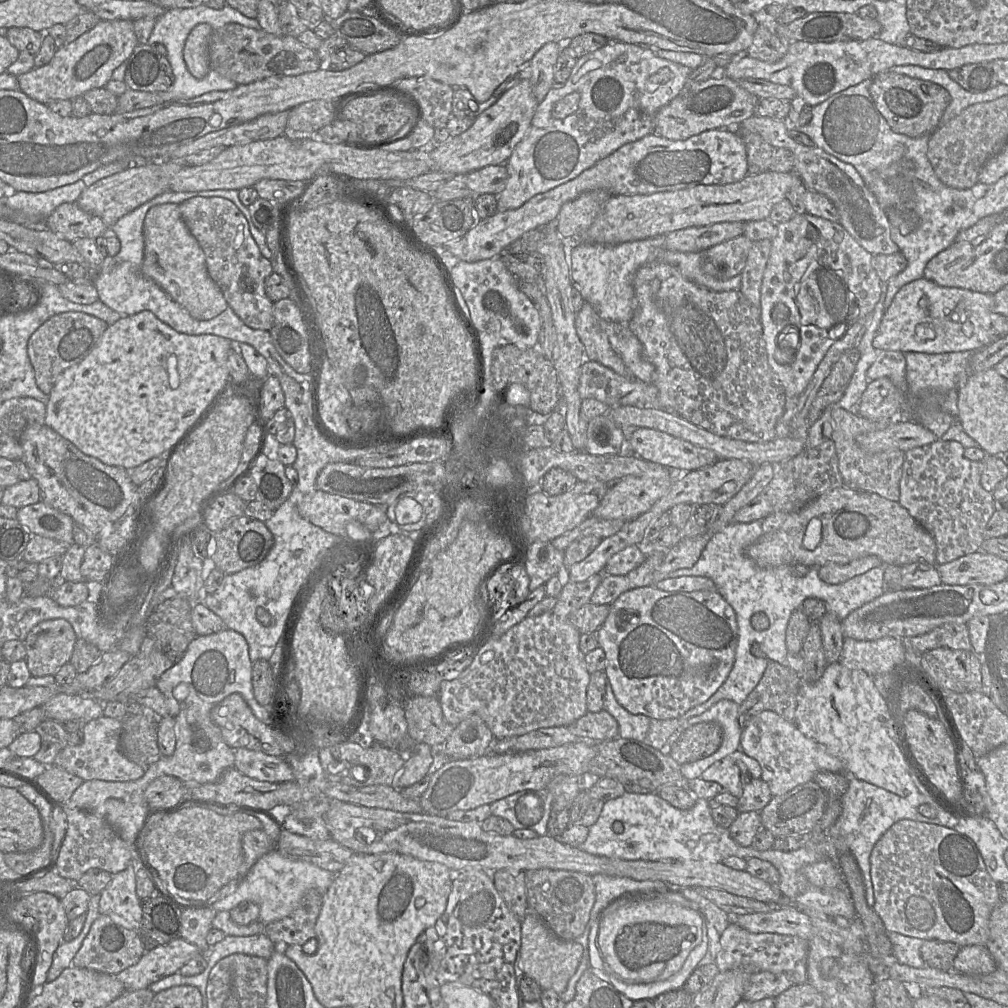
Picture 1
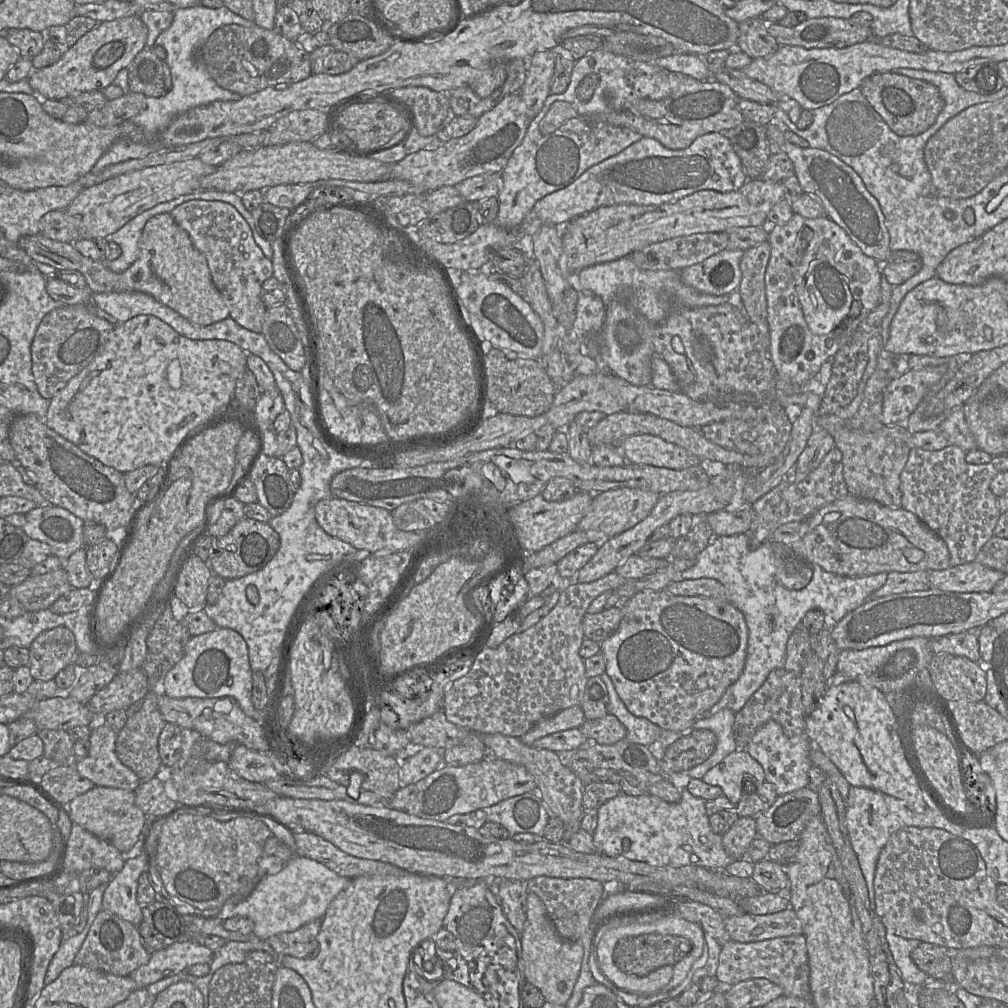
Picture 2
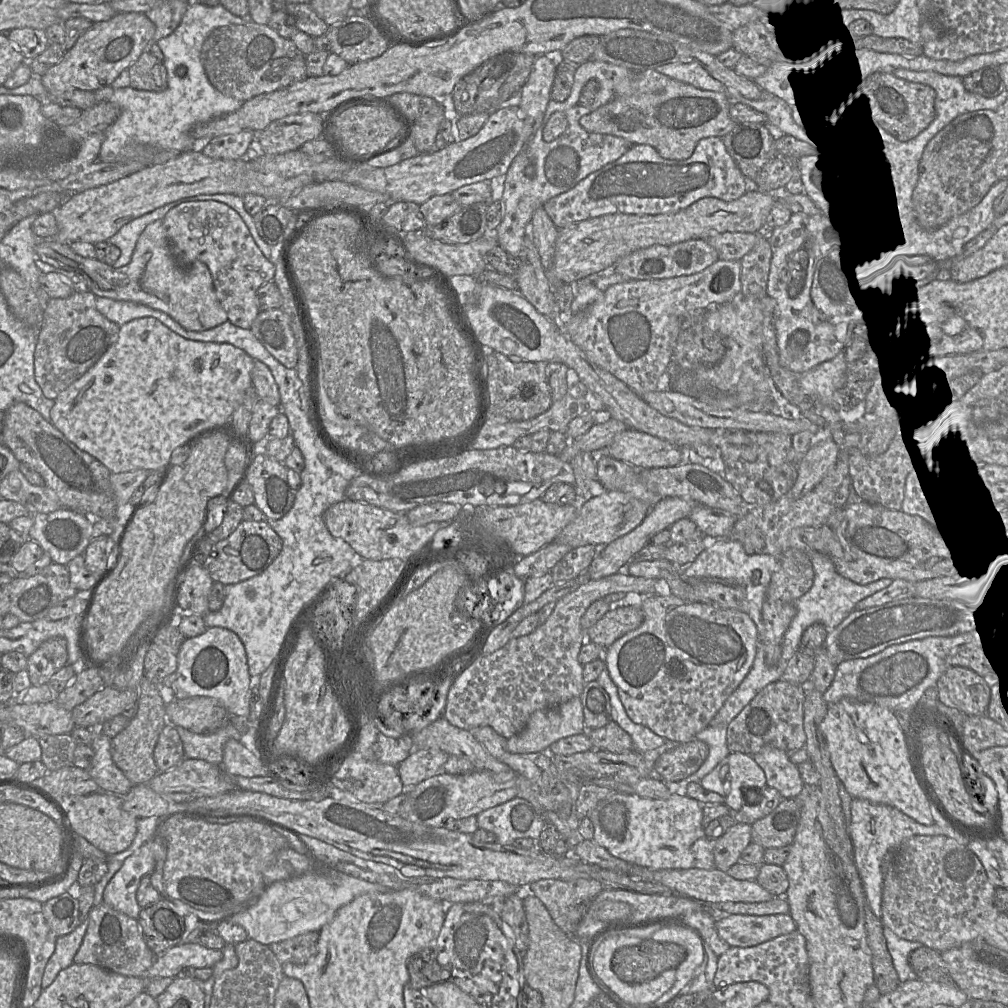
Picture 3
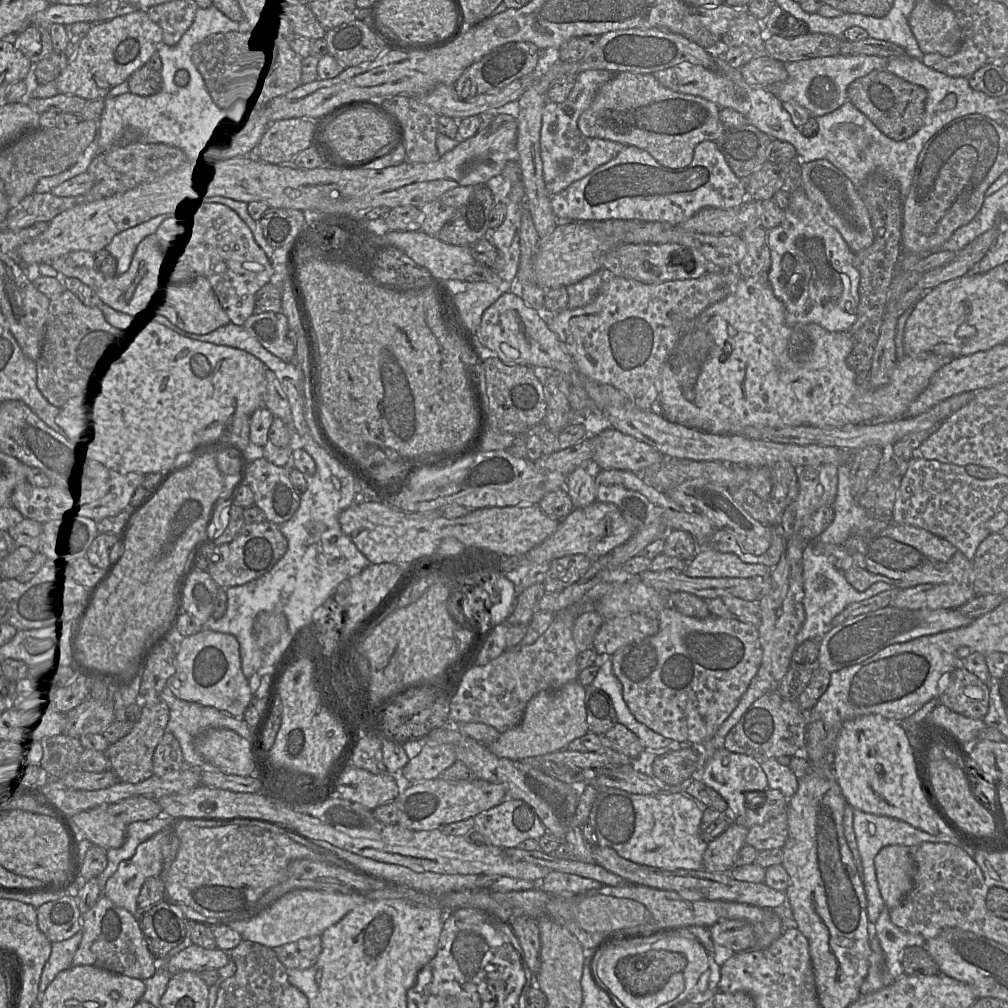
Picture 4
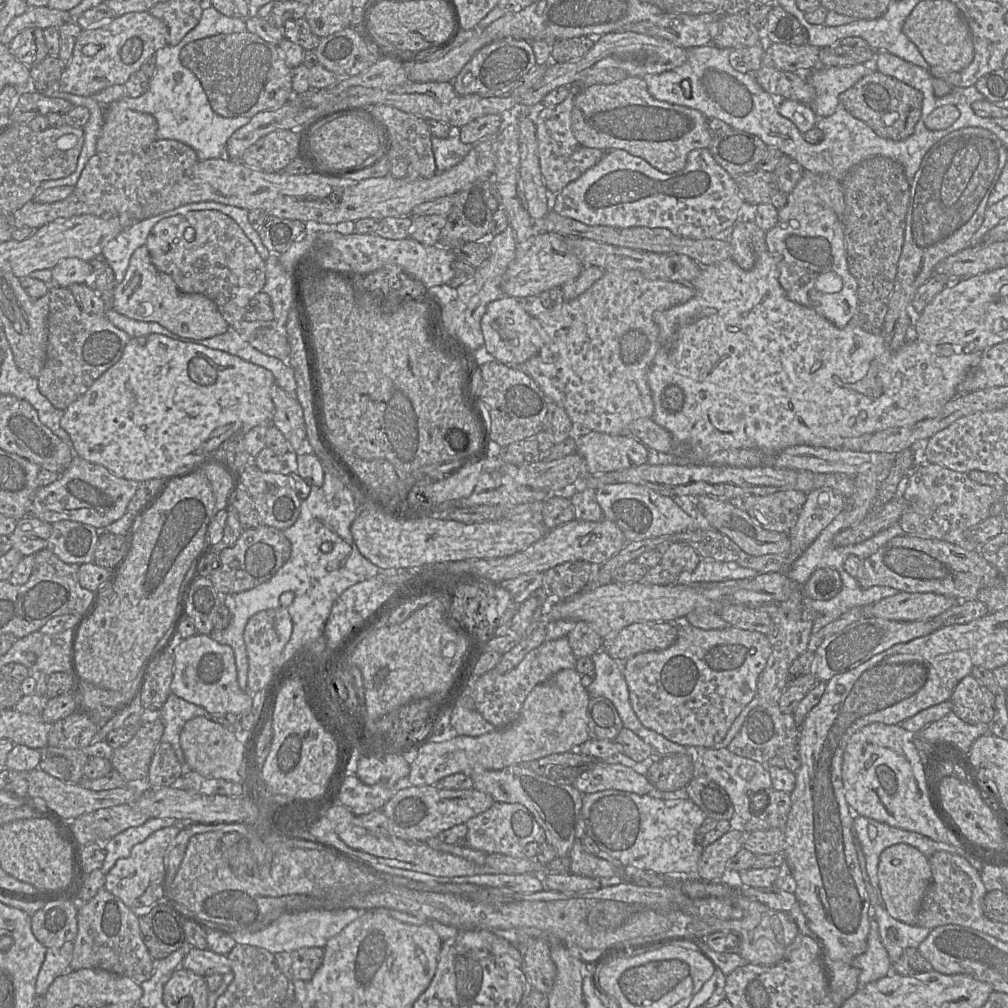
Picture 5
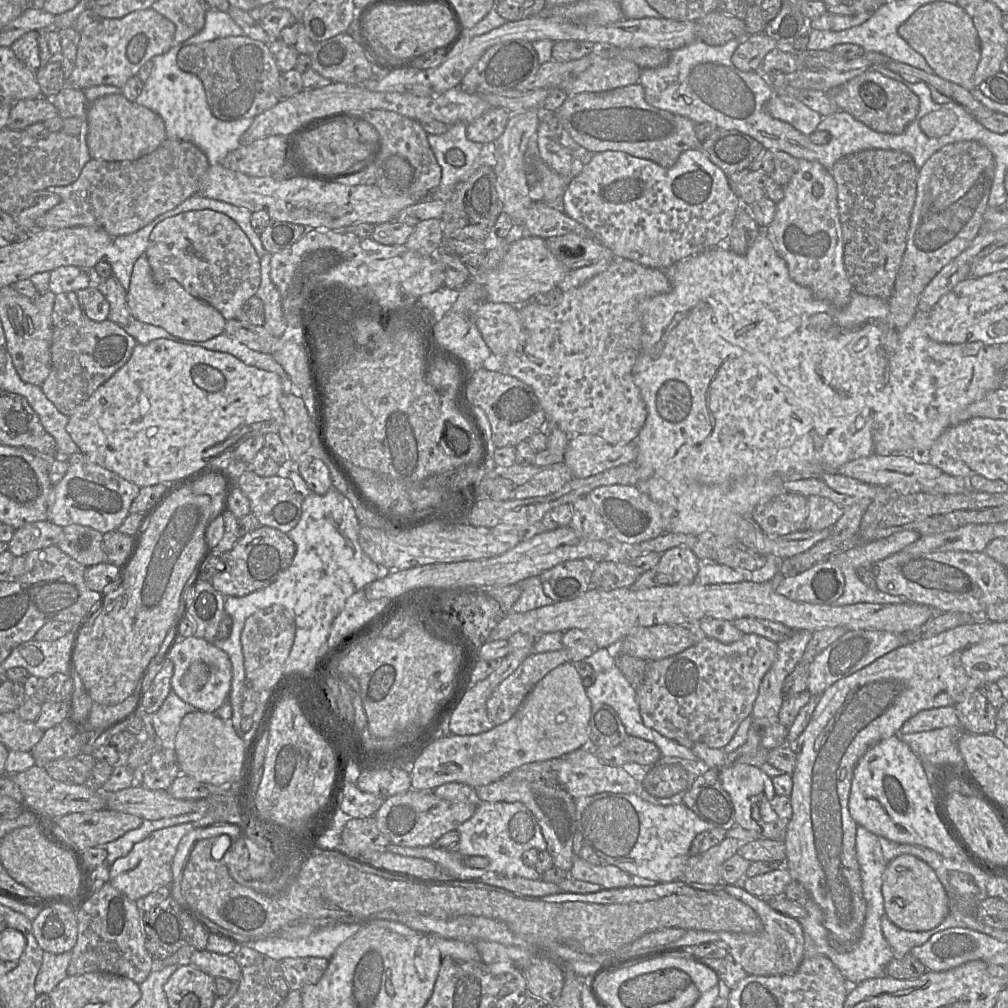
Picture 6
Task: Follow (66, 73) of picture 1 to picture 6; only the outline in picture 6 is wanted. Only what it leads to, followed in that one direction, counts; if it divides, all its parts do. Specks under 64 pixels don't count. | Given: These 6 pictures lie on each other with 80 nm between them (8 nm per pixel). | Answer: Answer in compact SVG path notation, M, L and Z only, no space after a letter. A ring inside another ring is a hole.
M151 7L129 13L122 18L100 19L80 33L73 71L67 79L68 86L81 90L99 85L112 85L123 88L127 80L137 75L148 60L166 53L173 46L175 25Z

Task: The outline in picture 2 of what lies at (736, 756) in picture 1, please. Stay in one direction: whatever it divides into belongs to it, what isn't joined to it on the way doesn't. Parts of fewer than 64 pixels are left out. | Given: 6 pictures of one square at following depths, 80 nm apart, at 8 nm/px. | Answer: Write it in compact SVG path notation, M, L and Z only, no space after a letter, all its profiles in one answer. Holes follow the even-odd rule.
M737 749L727 755L702 780L706 784L719 786L722 794L735 805L741 799L745 782L753 782L750 789L755 789L755 781L766 781L762 766L745 749Z

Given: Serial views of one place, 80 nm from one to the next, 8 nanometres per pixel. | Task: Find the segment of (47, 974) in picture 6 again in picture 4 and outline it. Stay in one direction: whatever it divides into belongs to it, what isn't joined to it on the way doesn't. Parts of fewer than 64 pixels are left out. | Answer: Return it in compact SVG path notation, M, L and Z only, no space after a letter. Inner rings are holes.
M82 930L67 940L53 942L51 954L46 961L39 982L39 992L36 1001L41 1002L44 991L56 975L72 966L72 959L82 939Z

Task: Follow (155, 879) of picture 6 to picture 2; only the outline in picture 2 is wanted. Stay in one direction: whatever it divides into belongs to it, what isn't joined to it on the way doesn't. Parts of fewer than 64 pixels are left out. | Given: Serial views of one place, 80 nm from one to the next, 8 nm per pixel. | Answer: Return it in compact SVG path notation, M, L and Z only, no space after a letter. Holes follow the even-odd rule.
M145 847L134 858L125 861L124 867L112 876L103 893L102 909L138 926L142 921L141 905L137 901L138 879L146 871L150 872Z

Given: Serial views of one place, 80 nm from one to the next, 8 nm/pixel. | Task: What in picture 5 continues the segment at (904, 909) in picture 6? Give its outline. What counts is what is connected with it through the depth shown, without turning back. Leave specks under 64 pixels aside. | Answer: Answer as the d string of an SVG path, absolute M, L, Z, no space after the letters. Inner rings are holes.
M908 844L889 846L880 854L877 876L881 901L890 916L904 924L917 925L918 913L931 883L929 857Z

